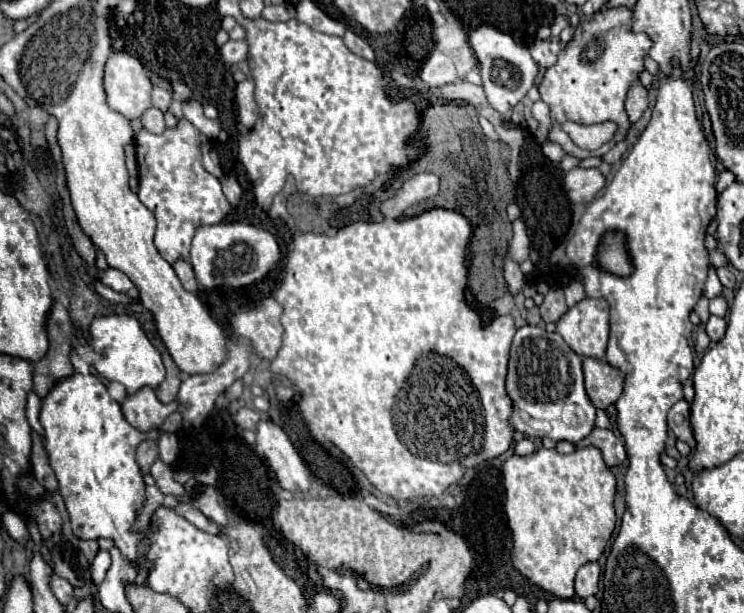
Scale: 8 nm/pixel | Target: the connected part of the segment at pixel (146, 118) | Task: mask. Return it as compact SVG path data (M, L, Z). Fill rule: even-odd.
M156 107L146 109L146 111L142 113L140 121L142 121L142 125L144 125L148 131L152 131L152 133L162 133L162 131L166 129L166 125L164 125L164 115L162 115L162 111L156 109Z

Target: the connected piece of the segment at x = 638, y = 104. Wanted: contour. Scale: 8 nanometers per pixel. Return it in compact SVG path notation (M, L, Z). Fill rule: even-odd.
M634 81L630 85L630 91L626 95L626 113L630 117L630 121L638 121L644 113L644 109L648 107L648 97L646 97L646 87L640 81Z

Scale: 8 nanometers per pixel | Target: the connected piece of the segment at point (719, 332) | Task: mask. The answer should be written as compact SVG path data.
M710 317L708 319L708 323L706 323L706 331L708 331L708 335L710 335L710 339L712 341L718 341L718 339L722 339L722 335L726 333L726 321L722 319L722 317Z

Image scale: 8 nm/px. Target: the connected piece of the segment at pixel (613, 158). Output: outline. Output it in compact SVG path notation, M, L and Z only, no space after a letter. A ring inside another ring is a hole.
M622 141L622 143L616 143L616 145L614 145L614 147L612 147L604 157L602 157L602 161L614 165L614 163L618 163L618 161L622 159L624 151L626 151L626 143L624 143L624 141Z

